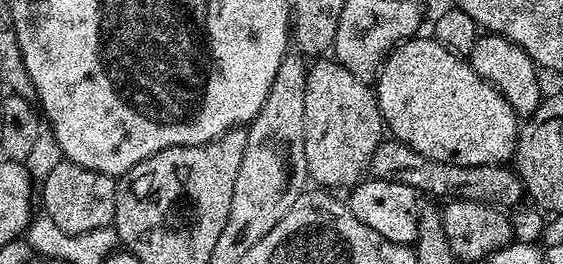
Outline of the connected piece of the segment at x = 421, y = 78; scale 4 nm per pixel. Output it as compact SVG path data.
M415 36L409 41L404 41L395 46L382 62L376 77L376 95L378 100L378 110L382 115L382 120L387 131L390 130L395 139L404 144L408 144L416 152L420 152L424 156L428 156L437 162L451 162L457 166L479 166L480 164L506 164L514 157L514 148L518 144L518 136L520 133L520 119L514 113L513 108L508 104L508 100L500 93L495 86L491 86L489 82L485 82L476 71L470 67L469 61L465 57L459 56L451 49L447 49L441 42L435 41L433 37Z

